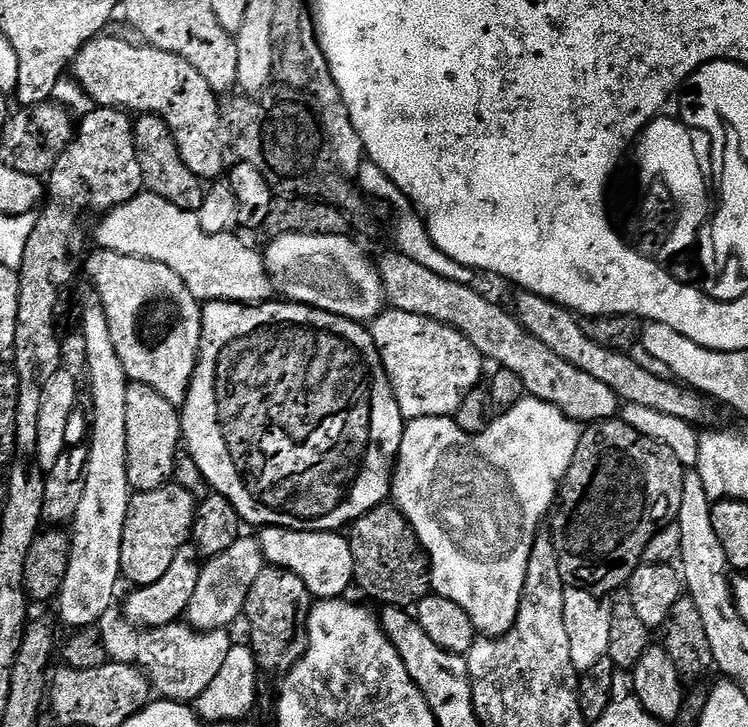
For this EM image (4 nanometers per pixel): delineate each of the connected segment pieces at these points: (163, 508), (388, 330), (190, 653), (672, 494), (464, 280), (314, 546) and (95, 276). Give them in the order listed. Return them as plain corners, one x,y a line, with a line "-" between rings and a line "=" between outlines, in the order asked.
175,482
158,490
137,492
129,499
120,555
120,571
125,581
129,580
132,586
153,584
170,570
170,562
174,562
178,550
189,543
197,503
197,497
182,490
=
385,310
371,321
370,331
382,366
388,375
392,393
398,402
398,410
404,415
405,421
435,416
455,417
469,392
481,383
480,375
486,367
484,357
464,335
447,328
445,324
439,324
418,314
=
184,622
149,628
140,632
139,667
163,699
195,702
202,690
206,690
206,686
214,682
218,670
222,670
226,654
230,654
234,643
234,637
230,633
223,628
202,632
=
622,418
601,420
599,424
587,425
580,433
580,441
578,442
578,450
574,454
574,462
570,462
570,470
564,476
564,483
560,485
558,507
550,520
550,525
552,524
552,529
550,529
552,545
556,547
558,570
562,574
562,582
565,586
597,594
608,594
604,592
612,591
612,593
615,593
617,590
623,589
644,559
646,542
650,542
650,538
654,538
654,534
658,534
660,528
665,528
667,524
673,523
679,517
685,471
684,465
678,462
678,458
674,458
674,454
669,448
662,446
654,438
646,438
646,434
638,434
638,430
634,430
634,426
630,426
=
365,159
364,165
360,167
358,184
373,201
389,200
392,203
392,240
396,243
393,244
395,251
400,252
406,258
414,258
414,262
426,266
426,270
431,270
434,274
442,274
442,278
450,278
450,282
467,285
473,283
473,269
462,266
462,262
454,262
450,254
442,254
442,250
434,246
428,227
424,225
424,219
420,217
419,212
412,207
411,200
402,194
402,190
398,190
398,186
394,186
394,182
390,182
390,178
386,178
386,174
382,174
380,167
372,160
=
264,526
259,529
258,539
260,548
264,552
264,559
271,567
285,568
294,574
298,574
298,578
302,578
302,582
306,582
308,593
316,600
335,600
343,597
344,592
354,584
354,554
350,550
348,540
345,539
339,531
334,532
299,532
293,528
274,528
=
96,250
96,253
88,260
88,276
92,279
92,284
96,287
98,302
104,308
106,314
106,322
110,322
110,338
114,338
114,350
118,350
118,358
124,367
124,373
128,375
129,381
145,384
146,386
154,386
154,390
158,390
158,394
162,394
162,398
166,398
166,402
177,406
183,405
188,387
192,381
192,375
196,369
196,359
198,358
198,350
200,349
200,335
202,334
202,311
201,301
194,298
194,294
190,294
190,290
186,290
186,282
182,282
182,278
178,278
178,274
174,274
174,270
170,270
170,266
162,266
153,260
143,260
137,256
127,256
126,254
118,254
117,252
109,252
107,250

